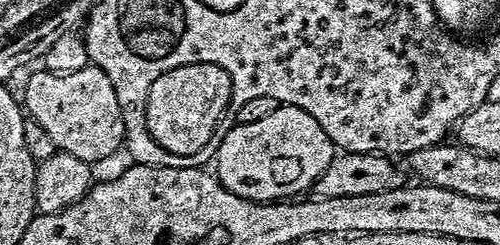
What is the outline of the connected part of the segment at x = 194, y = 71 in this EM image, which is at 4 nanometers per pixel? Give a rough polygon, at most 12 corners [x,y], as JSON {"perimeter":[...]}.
{"perimeter":[[176,66],[148,89],[149,134],[170,157],[210,142],[232,99],[225,68]]}

